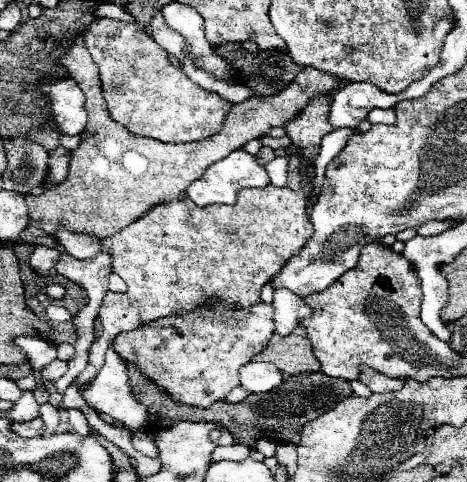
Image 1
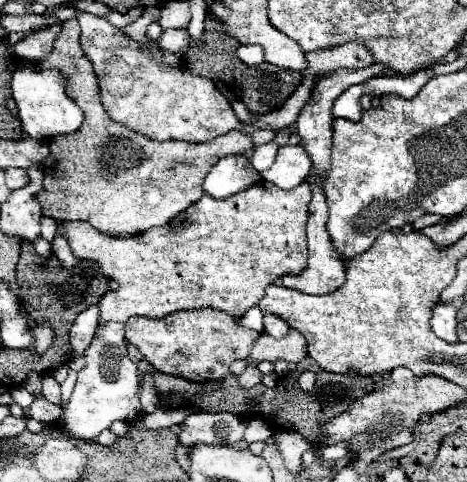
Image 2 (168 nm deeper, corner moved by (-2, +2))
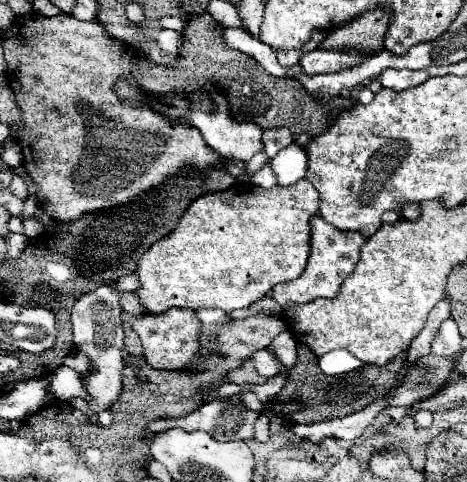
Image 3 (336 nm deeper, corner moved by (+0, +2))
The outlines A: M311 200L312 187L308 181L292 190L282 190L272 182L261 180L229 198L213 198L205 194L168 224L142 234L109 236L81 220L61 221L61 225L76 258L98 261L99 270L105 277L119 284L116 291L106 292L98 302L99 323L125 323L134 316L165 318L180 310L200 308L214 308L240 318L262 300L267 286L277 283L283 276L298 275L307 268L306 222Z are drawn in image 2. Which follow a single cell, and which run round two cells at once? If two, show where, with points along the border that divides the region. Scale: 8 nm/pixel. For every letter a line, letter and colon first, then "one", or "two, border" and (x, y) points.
A: one

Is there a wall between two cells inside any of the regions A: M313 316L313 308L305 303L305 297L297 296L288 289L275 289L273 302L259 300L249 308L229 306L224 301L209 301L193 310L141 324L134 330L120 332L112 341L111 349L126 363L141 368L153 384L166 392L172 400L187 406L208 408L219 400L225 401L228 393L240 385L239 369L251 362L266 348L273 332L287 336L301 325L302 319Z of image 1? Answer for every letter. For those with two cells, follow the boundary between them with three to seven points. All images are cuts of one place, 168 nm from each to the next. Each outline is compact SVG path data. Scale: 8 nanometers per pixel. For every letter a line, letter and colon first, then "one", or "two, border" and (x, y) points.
A: two, border (271, 303), (272, 323), (275, 331)

